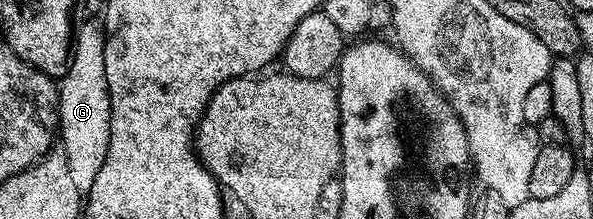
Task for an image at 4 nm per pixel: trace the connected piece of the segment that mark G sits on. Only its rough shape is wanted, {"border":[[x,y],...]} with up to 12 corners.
{"border":[[103,21],[77,25],[58,84],[60,151],[92,190],[112,130]]}

